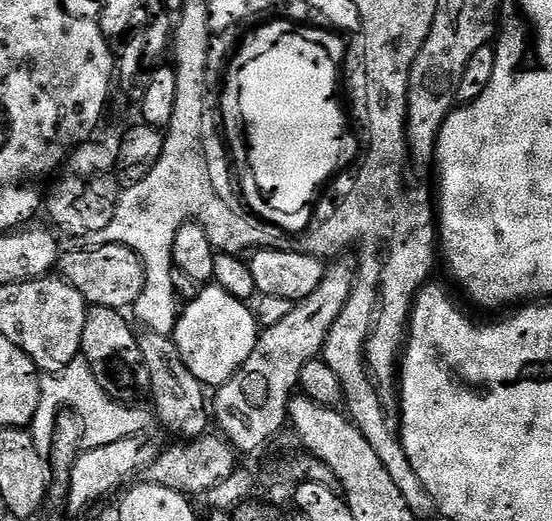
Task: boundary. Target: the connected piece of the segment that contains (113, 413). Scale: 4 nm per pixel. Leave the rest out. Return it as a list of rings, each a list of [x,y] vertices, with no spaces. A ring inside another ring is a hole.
[[[79,356],[60,373],[41,377],[39,406],[30,425],[34,446],[38,446],[38,450],[45,454],[51,451],[56,416],[65,409],[76,412],[80,417],[84,428],[84,448],[97,449],[98,446],[120,442],[122,438],[137,436],[153,427],[154,416],[149,409],[136,407],[140,406],[121,404],[119,400],[110,399],[102,386],[98,385],[89,363]]]

